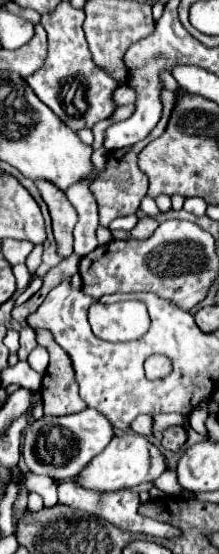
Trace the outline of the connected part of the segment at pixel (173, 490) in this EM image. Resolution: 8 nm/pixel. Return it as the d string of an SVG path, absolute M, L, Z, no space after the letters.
M165 471L159 479L153 481L153 487L159 487L159 491L169 493L169 495L179 495L179 493L185 491L185 489L177 483L177 475L175 475L175 471Z

